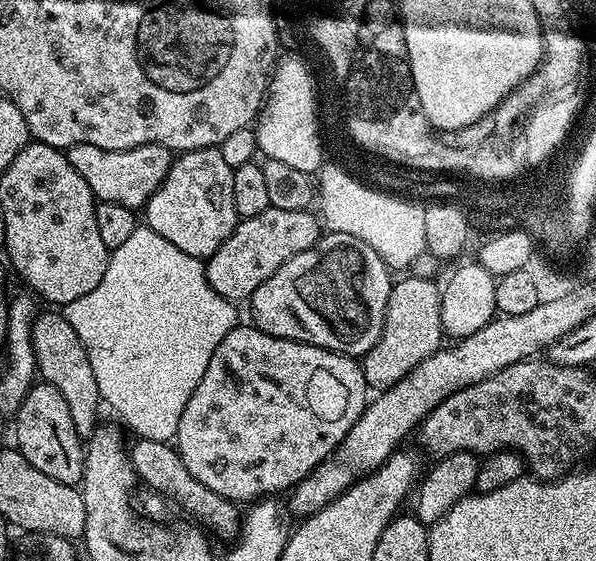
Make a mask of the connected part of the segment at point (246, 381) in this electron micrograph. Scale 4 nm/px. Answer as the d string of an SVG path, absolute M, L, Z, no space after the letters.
M238 326L232 328L215 346L215 354L211 354L211 362L207 362L207 370L203 373L203 378L199 378L199 386L195 386L195 394L187 401L187 406L183 406L183 418L179 418L179 430L175 437L175 447L177 453L181 455L183 466L191 470L191 475L199 478L207 490L215 490L215 494L223 494L223 498L234 502L256 502L262 498L272 497L273 492L288 493L296 488L298 482L309 476L315 469L329 459L338 446L345 440L346 434L355 426L355 422L363 414L367 403L367 385L365 375L360 363L354 357L343 356L340 352L329 352L325 348L320 348L314 344L301 344L297 340L284 340L278 336L272 336L266 332L260 332L256 326Z

